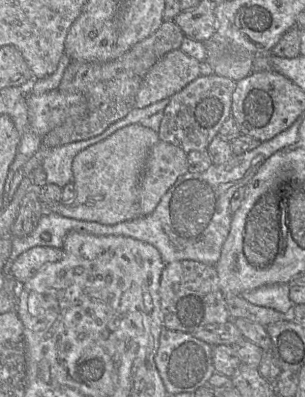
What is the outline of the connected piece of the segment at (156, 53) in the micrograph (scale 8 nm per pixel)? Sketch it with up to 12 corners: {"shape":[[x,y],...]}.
{"shape":[[173,20],[114,60],[71,60],[59,91],[82,117],[41,138],[58,147],[101,134],[134,107],[141,83],[185,35]]}

